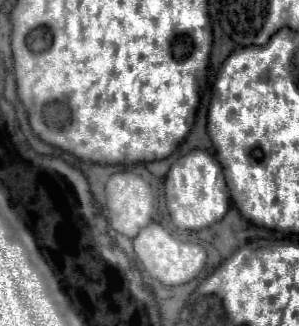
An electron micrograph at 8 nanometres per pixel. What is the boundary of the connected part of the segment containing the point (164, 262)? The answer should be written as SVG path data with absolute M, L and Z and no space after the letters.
M158 222L146 226L146 230L142 230L142 234L134 238L134 252L144 264L144 270L164 286L180 286L194 280L206 262L206 250L200 244L182 242L174 238Z

